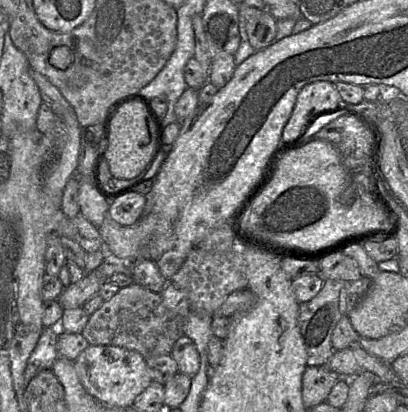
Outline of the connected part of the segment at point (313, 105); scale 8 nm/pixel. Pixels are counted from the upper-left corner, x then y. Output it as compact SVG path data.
M315 81L305 85L298 93L296 103L282 133L282 141L297 137L318 116L342 106L334 83Z

